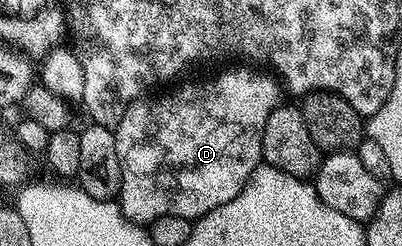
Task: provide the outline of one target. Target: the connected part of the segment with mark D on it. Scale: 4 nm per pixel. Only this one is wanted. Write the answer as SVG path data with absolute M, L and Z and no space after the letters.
M230 72L227 76L182 84L159 96L150 94L129 104L114 129L122 167L120 207L126 219L139 226L149 226L161 216L179 216L194 222L224 206L224 202L232 202L259 167L264 126L284 93L283 85L270 76L237 76Z

